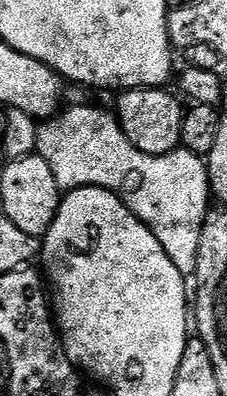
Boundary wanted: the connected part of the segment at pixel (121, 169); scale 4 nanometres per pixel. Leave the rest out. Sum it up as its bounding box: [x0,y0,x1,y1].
[37,103,211,279]

